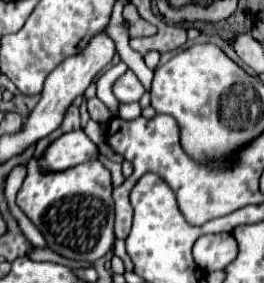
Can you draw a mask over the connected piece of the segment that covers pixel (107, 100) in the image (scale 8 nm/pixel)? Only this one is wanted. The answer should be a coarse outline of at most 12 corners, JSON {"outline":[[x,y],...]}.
{"outline":[[124,62],[112,66],[96,80],[96,96],[106,104],[112,118],[120,102],[112,92],[126,70]]}

